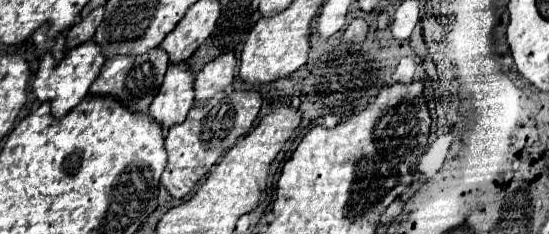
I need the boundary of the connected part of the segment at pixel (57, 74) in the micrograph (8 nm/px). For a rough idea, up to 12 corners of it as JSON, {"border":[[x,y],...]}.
{"border":[[94,40],[60,64],[44,54],[32,92],[64,116],[88,94],[104,60]]}

